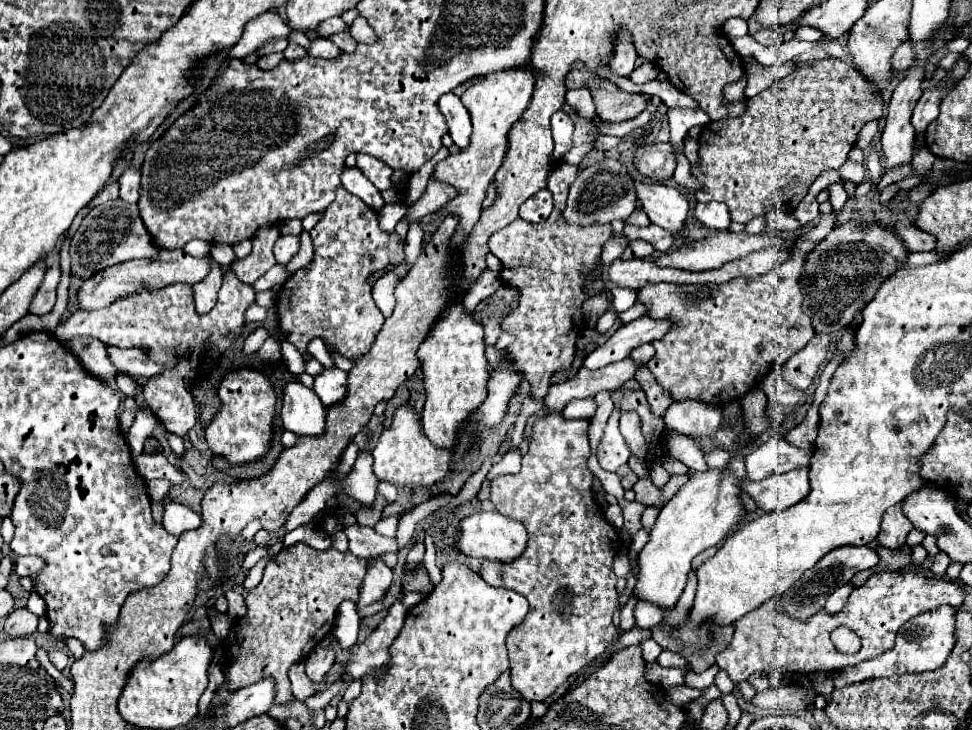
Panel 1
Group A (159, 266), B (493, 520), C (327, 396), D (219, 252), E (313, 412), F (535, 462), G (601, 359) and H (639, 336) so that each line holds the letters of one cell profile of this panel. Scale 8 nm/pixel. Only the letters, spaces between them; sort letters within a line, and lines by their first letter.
A
B
C
D
E
F
G H

